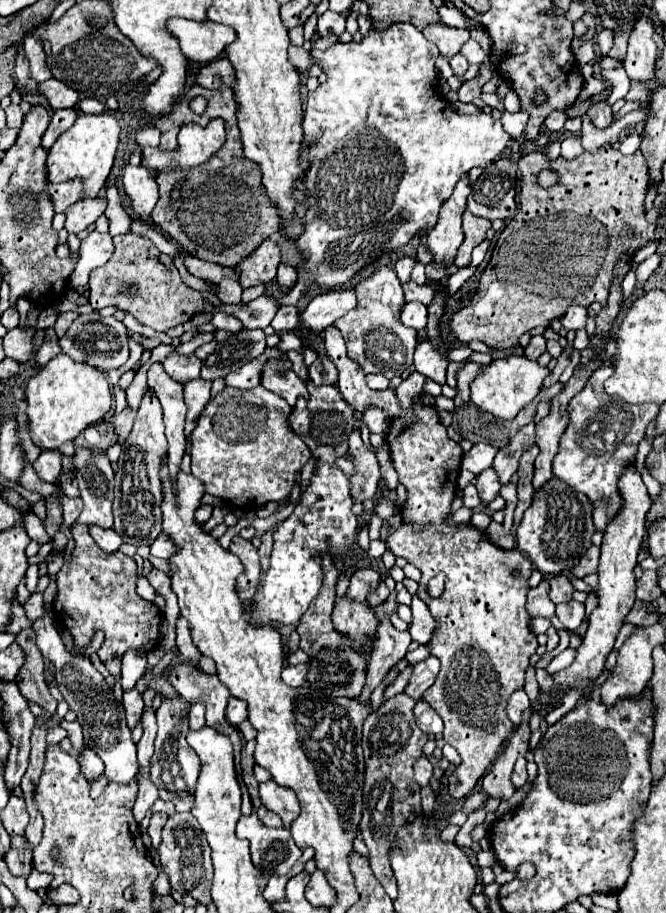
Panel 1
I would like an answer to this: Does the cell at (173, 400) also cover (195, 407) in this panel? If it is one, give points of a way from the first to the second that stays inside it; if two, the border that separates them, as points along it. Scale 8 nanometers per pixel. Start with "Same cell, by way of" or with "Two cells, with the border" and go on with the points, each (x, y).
Two cells, with the border (183, 385), (183, 395), (187, 406), (185, 437), (188, 440)

